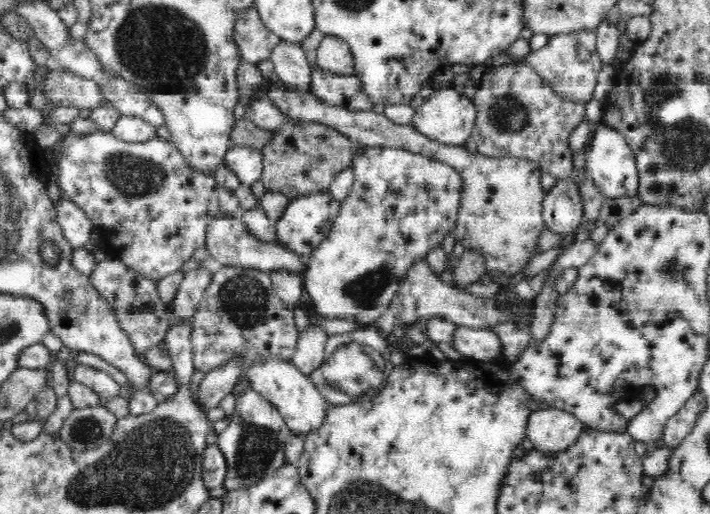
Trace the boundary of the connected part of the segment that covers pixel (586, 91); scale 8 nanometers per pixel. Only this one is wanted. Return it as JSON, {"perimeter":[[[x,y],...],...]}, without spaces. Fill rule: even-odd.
{"perimeter":[[[576,30],[576,32],[551,35],[542,48],[530,51],[523,60],[530,64],[538,76],[559,96],[568,100],[590,100],[594,96],[599,73],[603,68],[596,50],[596,39],[594,30]]]}

